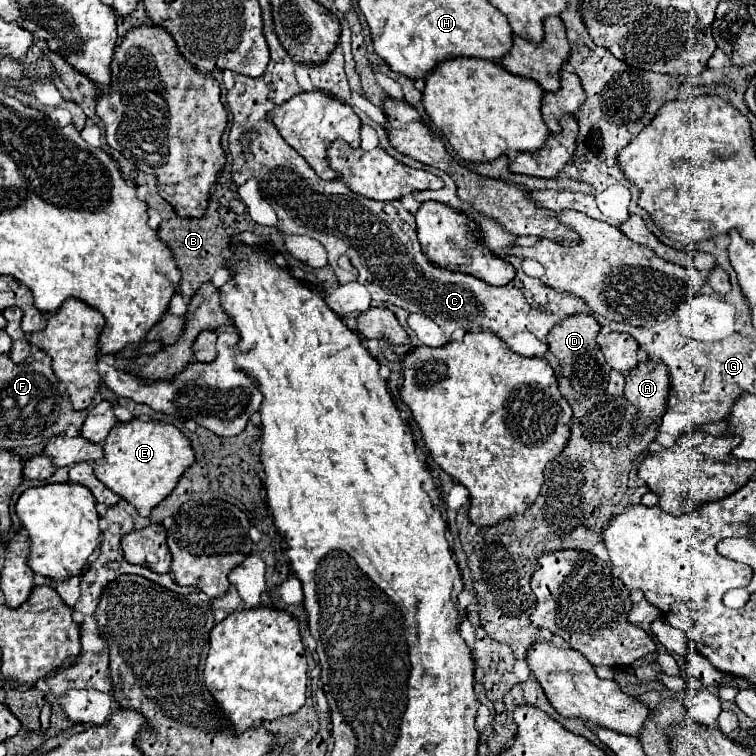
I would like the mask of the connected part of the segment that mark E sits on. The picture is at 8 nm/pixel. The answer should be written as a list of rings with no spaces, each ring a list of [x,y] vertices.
[[[136,418],[112,428],[104,440],[104,458],[94,462],[94,474],[104,486],[126,498],[140,516],[148,516],[150,510],[174,490],[178,478],[192,462],[194,450],[190,440],[176,426],[164,422],[142,422]]]

